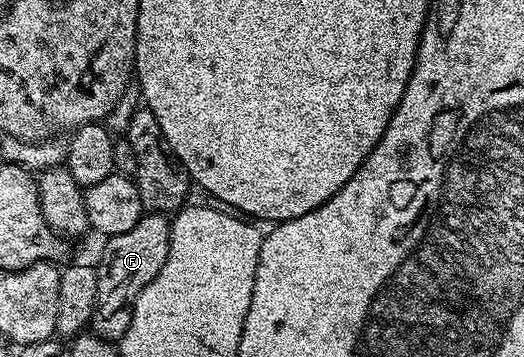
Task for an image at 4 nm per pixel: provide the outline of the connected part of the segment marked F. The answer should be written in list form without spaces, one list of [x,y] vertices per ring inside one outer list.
[[[145,213],[138,225],[126,233],[109,235],[103,240],[104,252],[96,267],[98,277],[98,301],[92,315],[91,330],[101,339],[118,341],[130,329],[132,306],[150,281],[158,277],[158,269],[166,265],[166,253],[170,253],[170,229],[172,224],[168,215]]]

